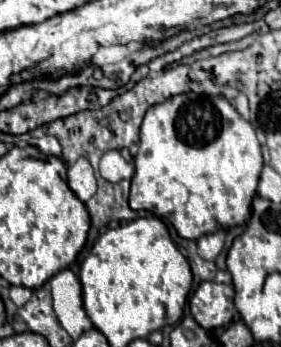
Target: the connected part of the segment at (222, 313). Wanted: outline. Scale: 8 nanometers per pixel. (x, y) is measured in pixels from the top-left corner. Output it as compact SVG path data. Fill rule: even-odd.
M214 281L200 283L190 297L190 313L196 323L206 331L216 327L228 327L236 313L234 287L218 285Z

